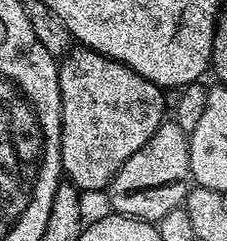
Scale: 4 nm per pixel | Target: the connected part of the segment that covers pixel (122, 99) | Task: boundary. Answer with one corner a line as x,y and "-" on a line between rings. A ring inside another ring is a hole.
75,46
58,63
62,118
62,174
79,192
109,188
114,174
154,136
166,111
163,88
132,68

